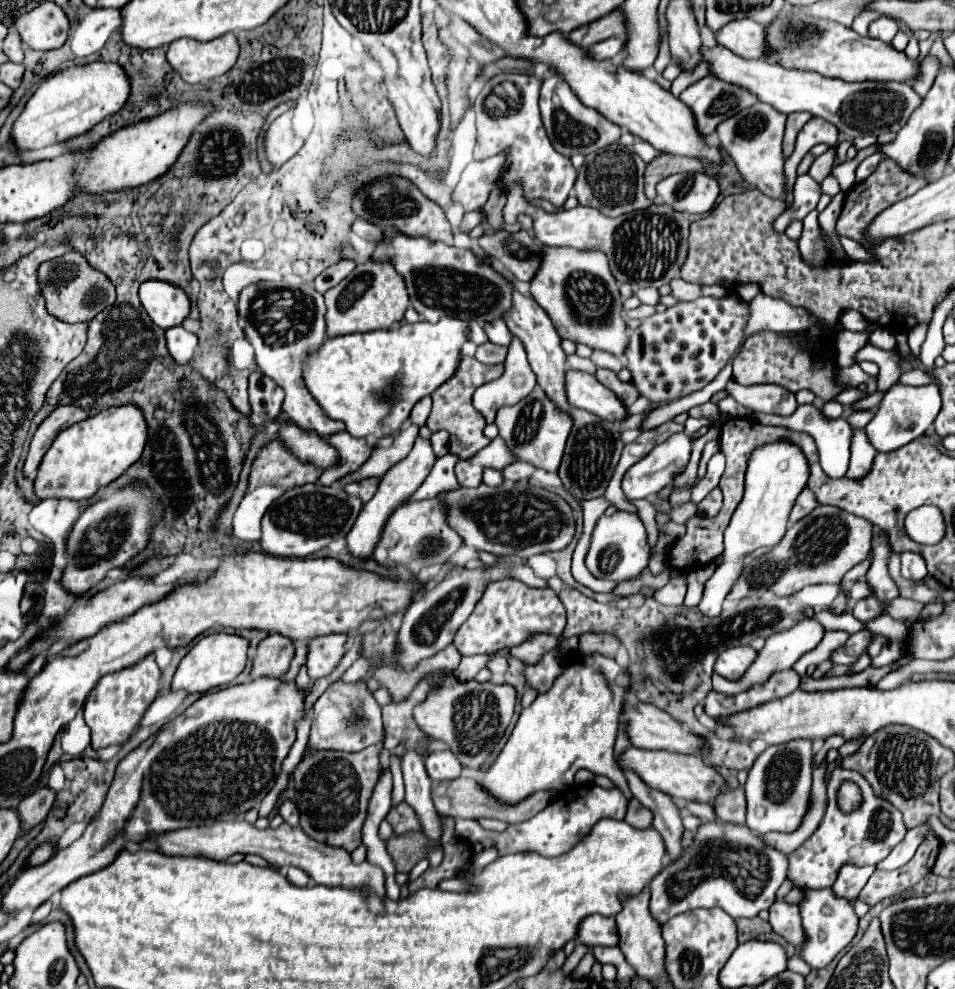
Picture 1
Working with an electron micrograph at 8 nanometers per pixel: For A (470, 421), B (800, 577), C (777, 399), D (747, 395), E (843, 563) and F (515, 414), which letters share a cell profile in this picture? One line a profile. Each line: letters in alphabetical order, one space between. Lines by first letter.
A
B E
C D
F

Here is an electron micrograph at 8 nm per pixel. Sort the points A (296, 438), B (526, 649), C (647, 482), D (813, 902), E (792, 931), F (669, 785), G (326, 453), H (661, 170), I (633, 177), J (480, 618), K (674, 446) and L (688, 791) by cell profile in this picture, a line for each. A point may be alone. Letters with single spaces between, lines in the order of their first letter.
A G
B
C K
D
E
F L
H
I
J

